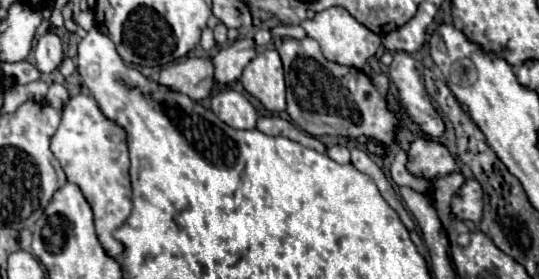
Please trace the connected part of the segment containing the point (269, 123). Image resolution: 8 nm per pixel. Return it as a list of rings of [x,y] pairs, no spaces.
[[[270,116],[270,118],[258,118],[258,124],[256,128],[268,136],[286,136],[302,146],[308,146],[308,148],[314,148],[318,152],[326,152],[326,146],[322,142],[318,142],[314,136],[308,136],[304,134],[300,128],[296,128],[292,122],[280,118],[280,116]]]

